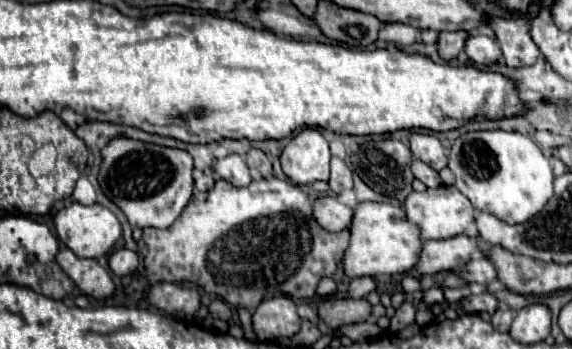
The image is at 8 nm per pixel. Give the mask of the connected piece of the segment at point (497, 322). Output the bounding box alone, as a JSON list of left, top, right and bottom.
[491,309,513,331]

